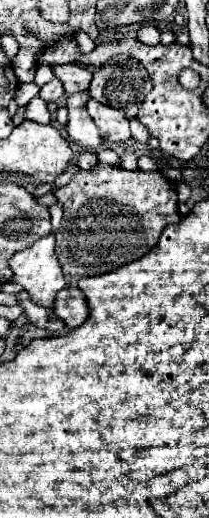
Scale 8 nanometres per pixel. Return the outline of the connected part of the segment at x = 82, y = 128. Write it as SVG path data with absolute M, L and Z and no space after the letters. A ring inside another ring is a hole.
M73 93L67 97L67 111L69 111L69 121L67 121L67 131L69 137L87 151L97 151L103 145L103 139L97 133L97 127L93 125L93 119L89 117L85 105L89 101L89 93Z

